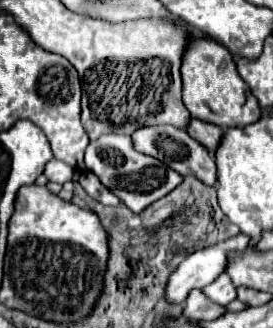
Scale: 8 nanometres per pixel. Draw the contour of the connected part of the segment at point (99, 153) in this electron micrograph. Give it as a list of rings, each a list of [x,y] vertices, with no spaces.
[[[115,133],[101,135],[99,139],[89,143],[89,147],[85,151],[85,167],[87,167],[87,171],[95,173],[97,179],[111,193],[115,193],[121,199],[121,203],[125,203],[133,213],[139,213],[145,207],[149,207],[151,203],[155,203],[157,199],[165,197],[183,181],[183,177],[177,171],[173,171],[171,167],[167,167],[163,161],[137,153],[133,149],[131,137],[115,135]]]

